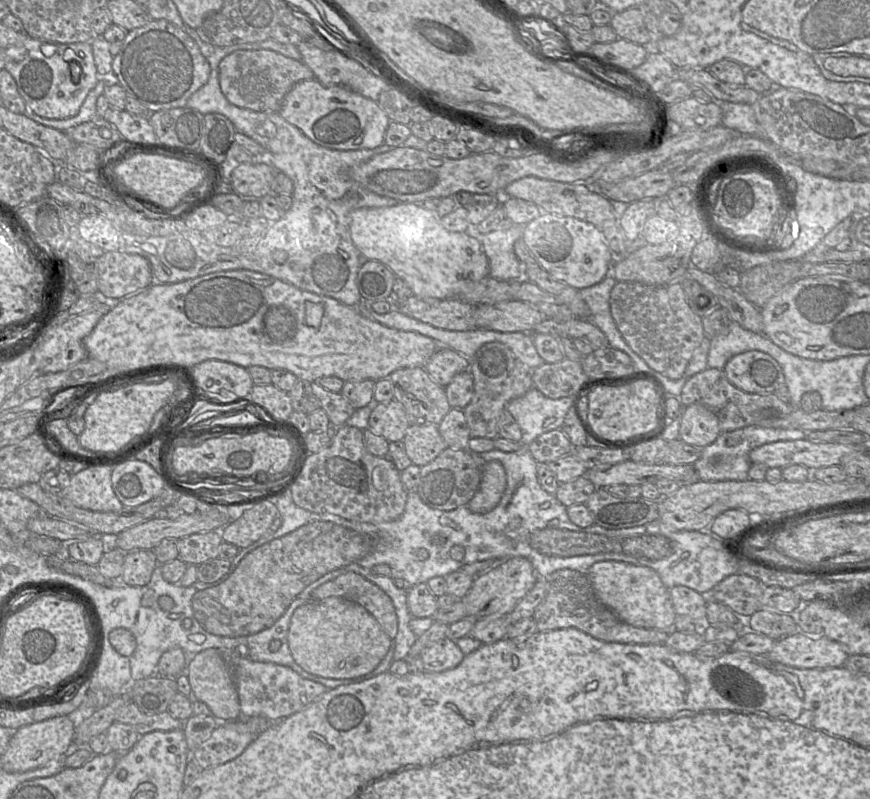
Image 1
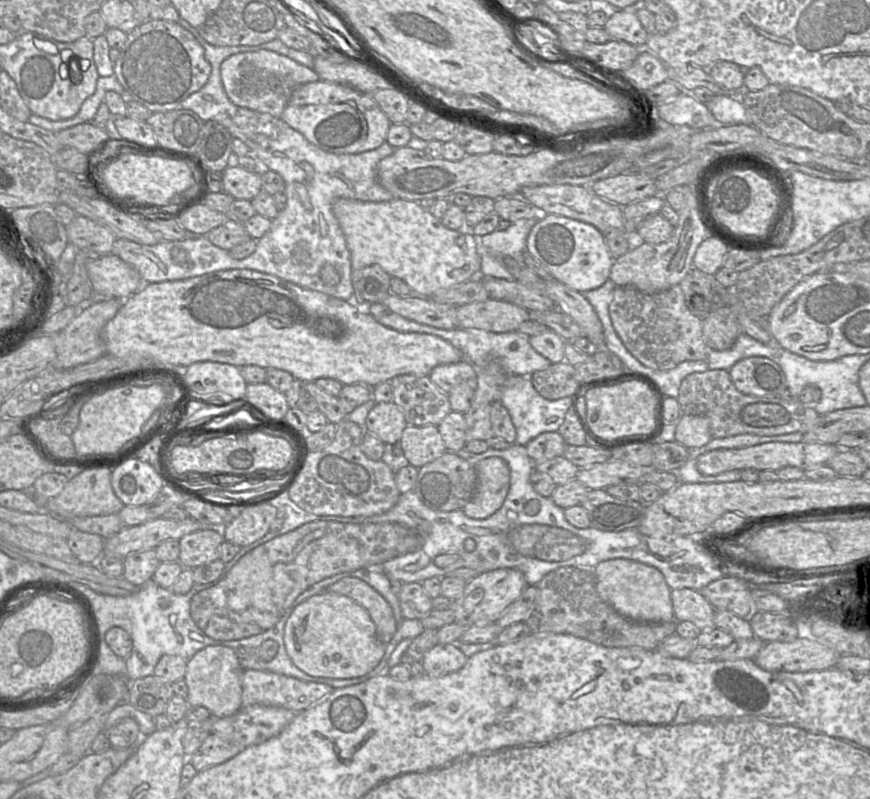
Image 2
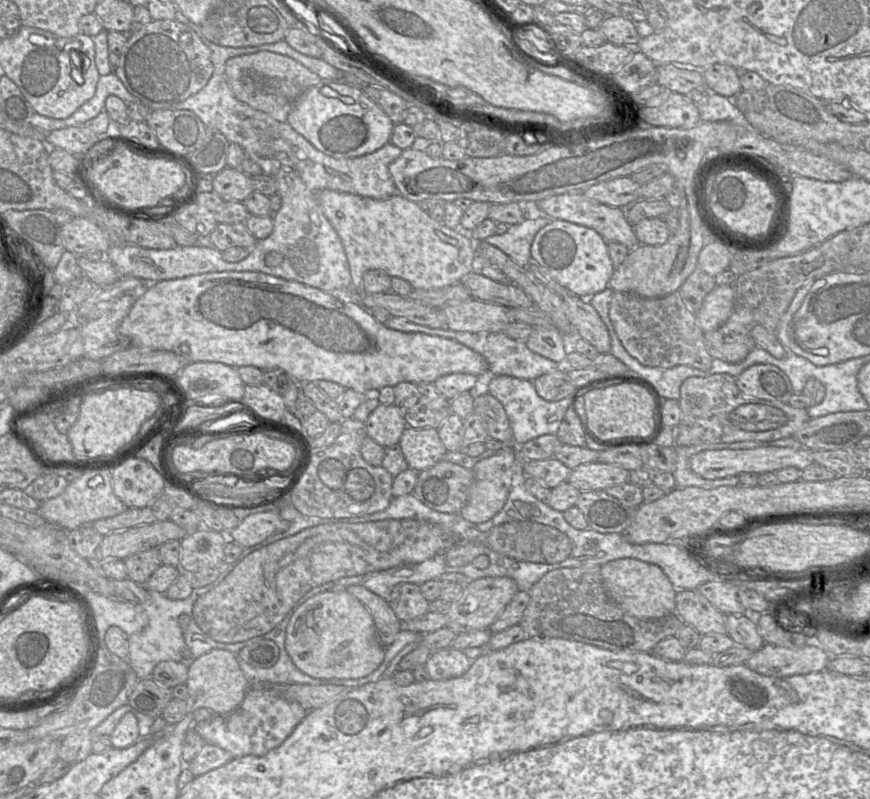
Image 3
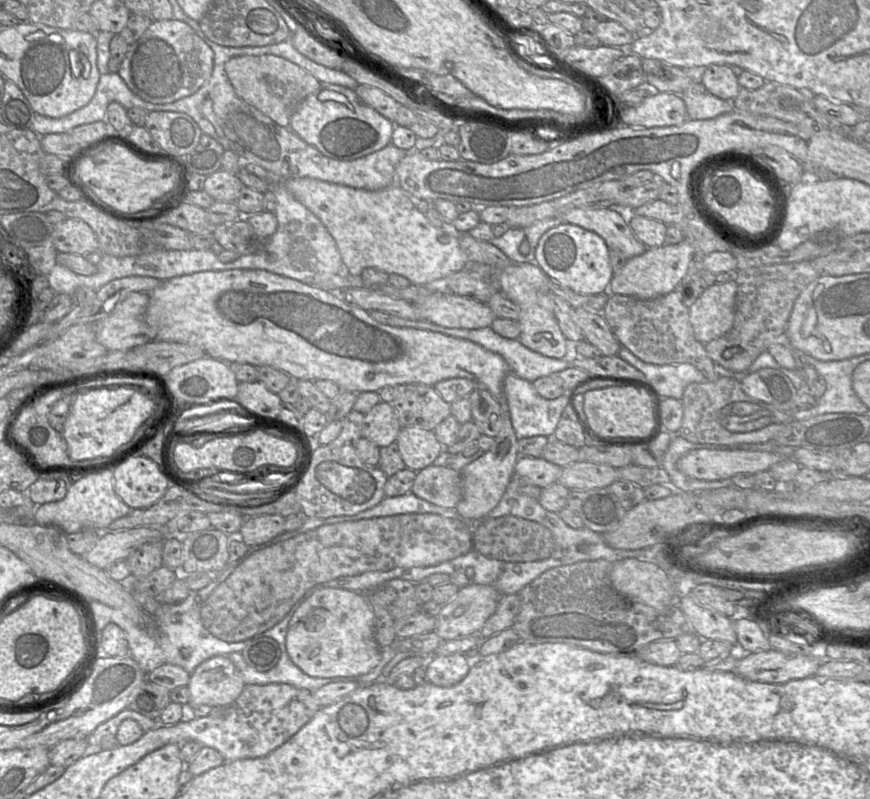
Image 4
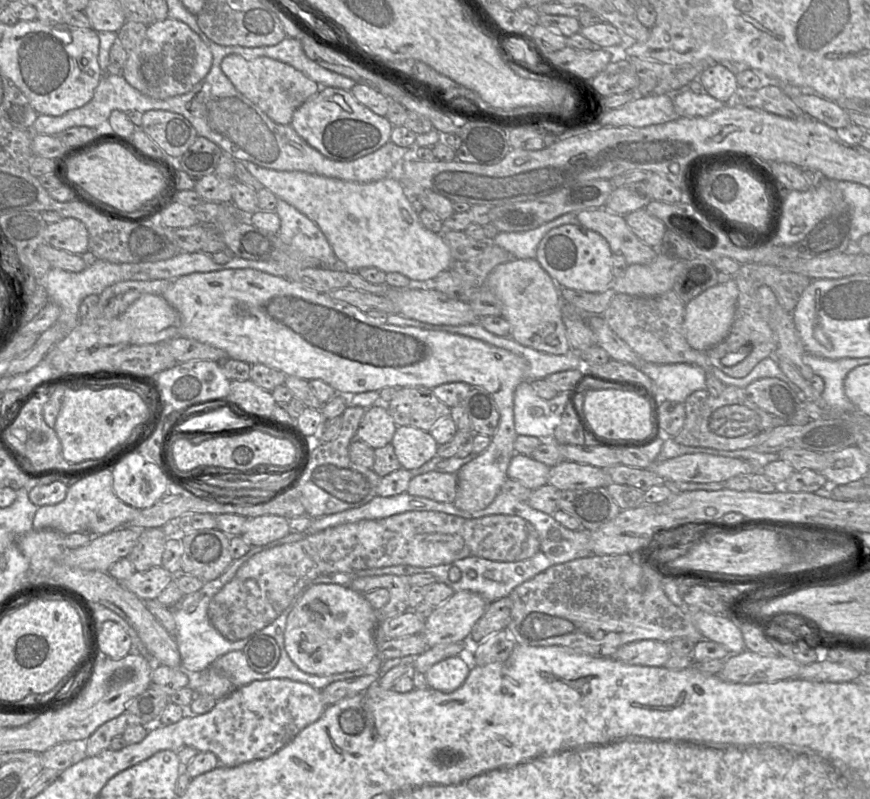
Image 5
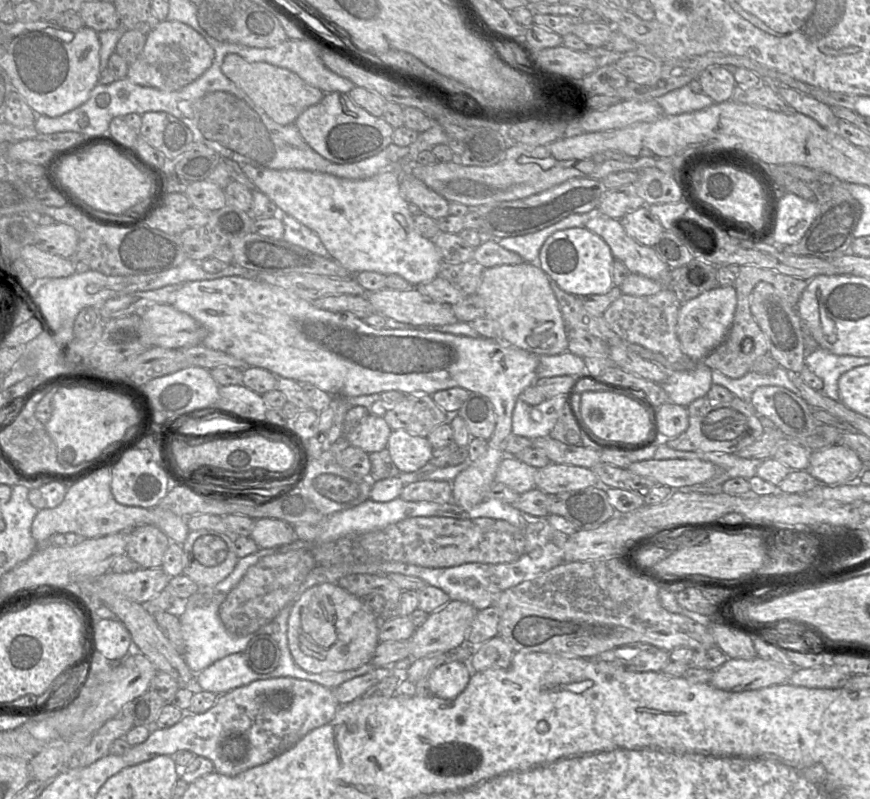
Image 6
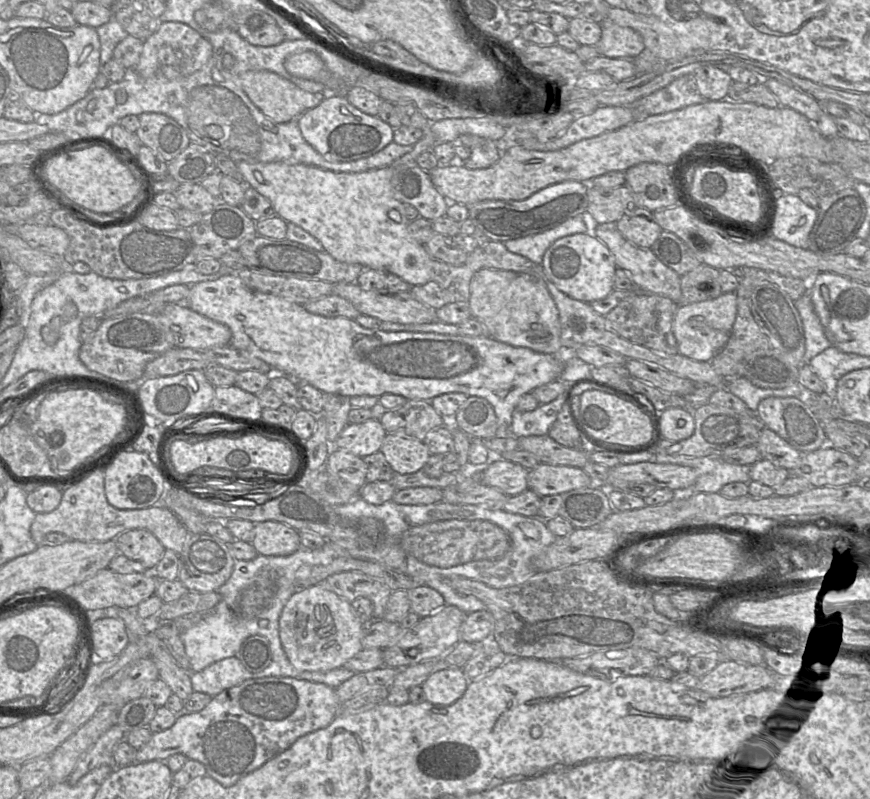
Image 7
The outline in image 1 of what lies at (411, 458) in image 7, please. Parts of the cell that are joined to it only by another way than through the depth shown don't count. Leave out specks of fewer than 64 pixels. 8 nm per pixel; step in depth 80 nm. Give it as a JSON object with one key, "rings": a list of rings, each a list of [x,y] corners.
{"rings":[[[410,424],[403,439],[406,454],[413,464],[420,467],[433,461],[447,444],[437,424]]]}

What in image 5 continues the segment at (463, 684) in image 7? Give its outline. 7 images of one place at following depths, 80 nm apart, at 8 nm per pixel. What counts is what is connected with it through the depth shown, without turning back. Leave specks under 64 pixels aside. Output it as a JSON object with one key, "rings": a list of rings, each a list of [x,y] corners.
{"rings":[[[452,656],[432,665],[425,676],[430,688],[450,693],[457,690],[470,673],[470,667],[460,656]]]}

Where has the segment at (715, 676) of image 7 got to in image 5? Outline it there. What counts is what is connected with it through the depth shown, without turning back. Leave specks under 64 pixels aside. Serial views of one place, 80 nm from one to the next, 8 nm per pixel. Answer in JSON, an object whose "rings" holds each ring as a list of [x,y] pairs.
{"rings":[[[745,650],[739,654],[730,654],[717,676],[737,684],[775,683],[798,677],[802,667],[781,655],[766,657]]]}

